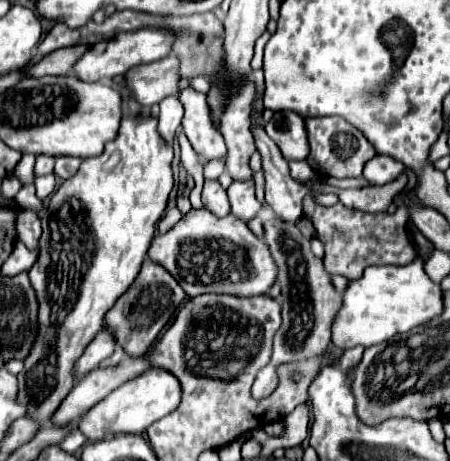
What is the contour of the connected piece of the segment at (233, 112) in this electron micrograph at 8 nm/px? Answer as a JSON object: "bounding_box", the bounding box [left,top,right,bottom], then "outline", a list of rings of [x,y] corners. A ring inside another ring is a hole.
{"bounding_box":[220,82,254,180],"outline":[[[246,82],[242,94],[234,94],[226,114],[222,116],[220,134],[228,146],[226,170],[234,180],[252,180],[248,158],[254,152],[254,140],[250,134],[250,102],[254,100],[254,86]]]}

